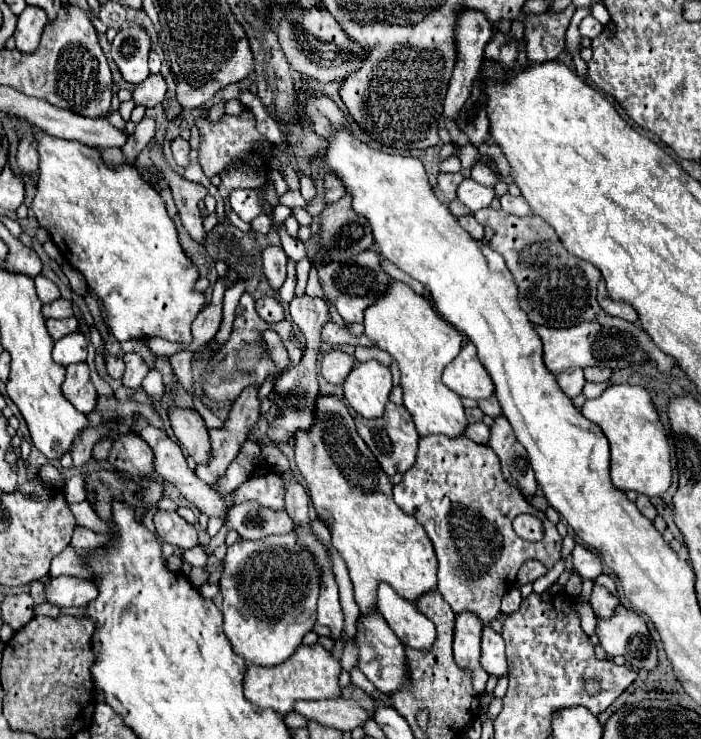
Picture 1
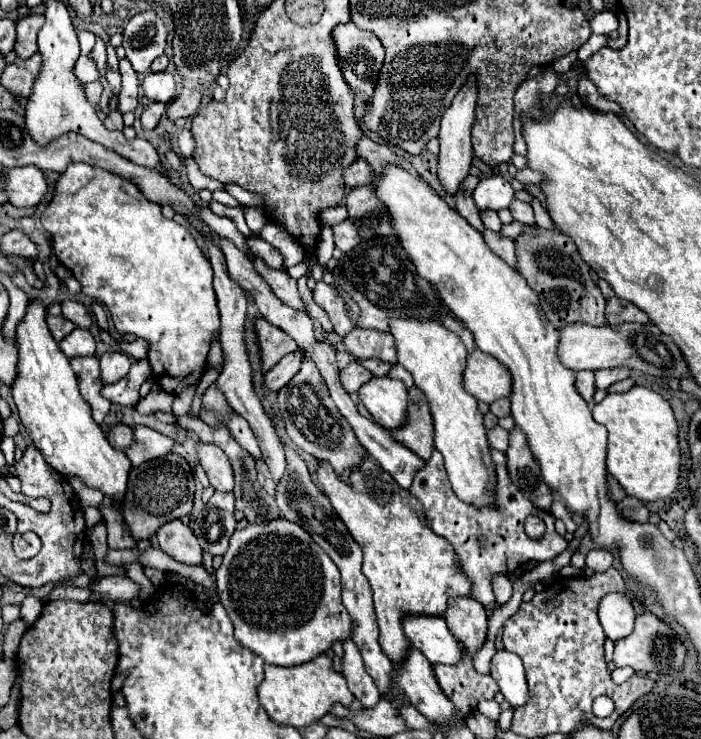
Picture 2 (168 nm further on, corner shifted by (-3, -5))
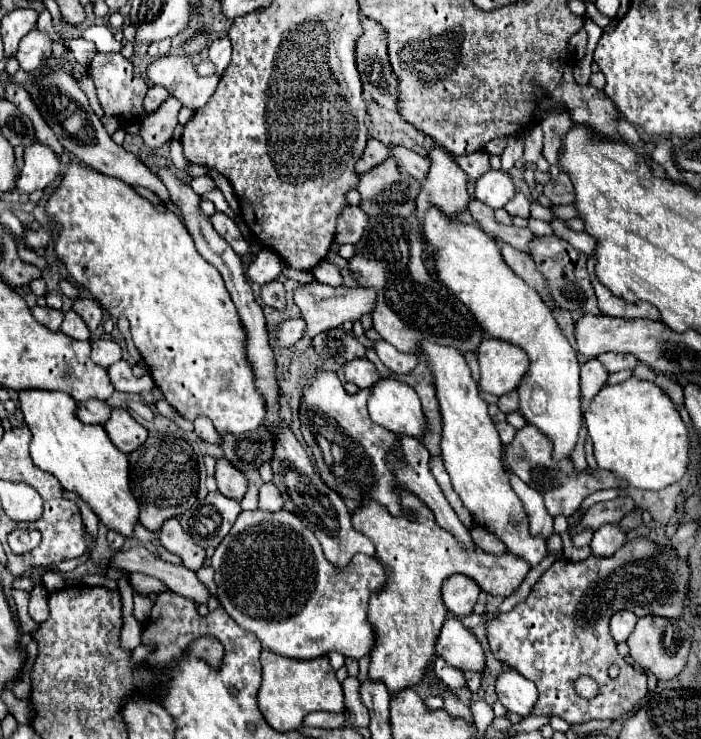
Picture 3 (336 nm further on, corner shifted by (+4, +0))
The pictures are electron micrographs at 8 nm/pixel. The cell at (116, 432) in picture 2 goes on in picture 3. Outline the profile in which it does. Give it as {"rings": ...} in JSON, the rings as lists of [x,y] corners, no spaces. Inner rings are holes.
{"rings":[[[89,398],[85,402],[77,402],[77,418],[85,424],[103,424],[111,414],[111,408],[105,400]]]}

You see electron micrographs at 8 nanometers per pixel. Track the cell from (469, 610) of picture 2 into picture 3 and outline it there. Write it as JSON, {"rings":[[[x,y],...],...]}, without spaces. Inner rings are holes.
{"rings":[[[453,574],[449,576],[443,586],[443,602],[445,606],[455,614],[455,616],[467,616],[473,612],[473,606],[477,602],[477,596],[481,592],[481,588],[477,586],[477,582],[473,582],[473,578],[465,576],[465,574]]]}

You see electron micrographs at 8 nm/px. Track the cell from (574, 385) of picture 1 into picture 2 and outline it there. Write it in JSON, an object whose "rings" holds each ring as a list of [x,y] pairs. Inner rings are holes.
{"rings":[[[578,371],[576,373],[576,391],[582,395],[584,401],[592,401],[594,395],[594,373],[592,371]]]}

